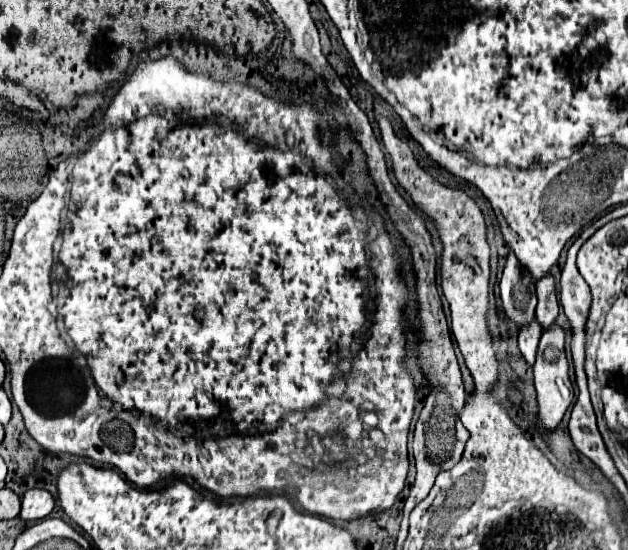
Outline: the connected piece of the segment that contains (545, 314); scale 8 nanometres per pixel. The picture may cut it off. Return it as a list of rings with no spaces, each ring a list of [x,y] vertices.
[[[548,274],[544,280],[536,284],[536,294],[538,294],[538,308],[536,308],[536,320],[540,320],[542,330],[548,330],[556,318],[558,318],[558,298],[554,290],[554,278]]]

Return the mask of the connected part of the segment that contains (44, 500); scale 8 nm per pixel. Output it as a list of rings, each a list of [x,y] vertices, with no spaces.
[[[28,490],[22,496],[22,510],[20,510],[20,518],[22,520],[42,520],[46,518],[54,508],[54,498],[48,490]]]

